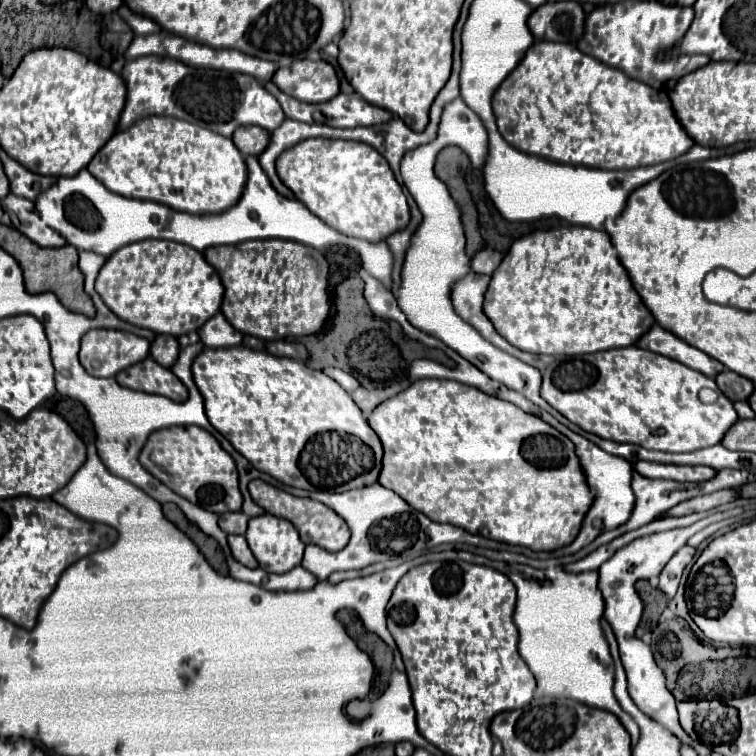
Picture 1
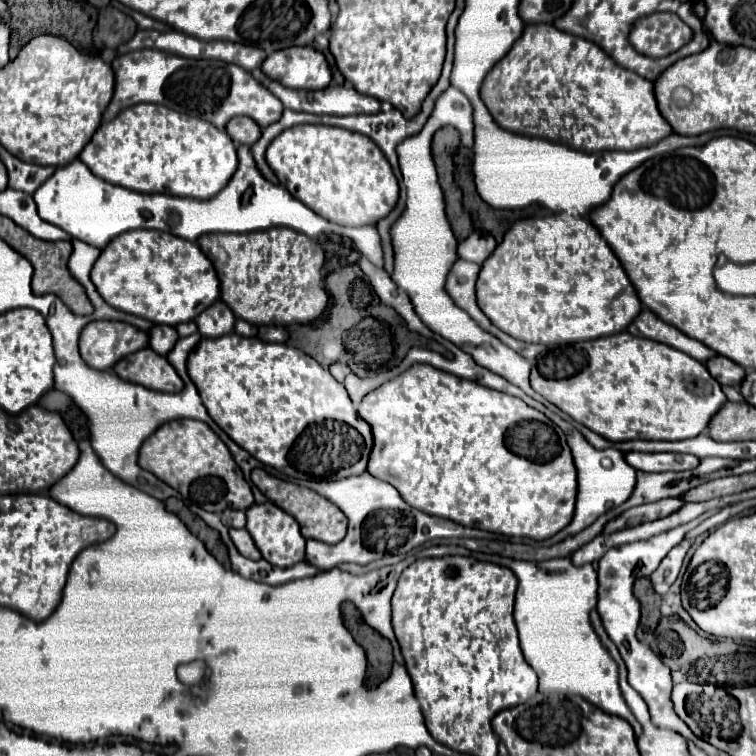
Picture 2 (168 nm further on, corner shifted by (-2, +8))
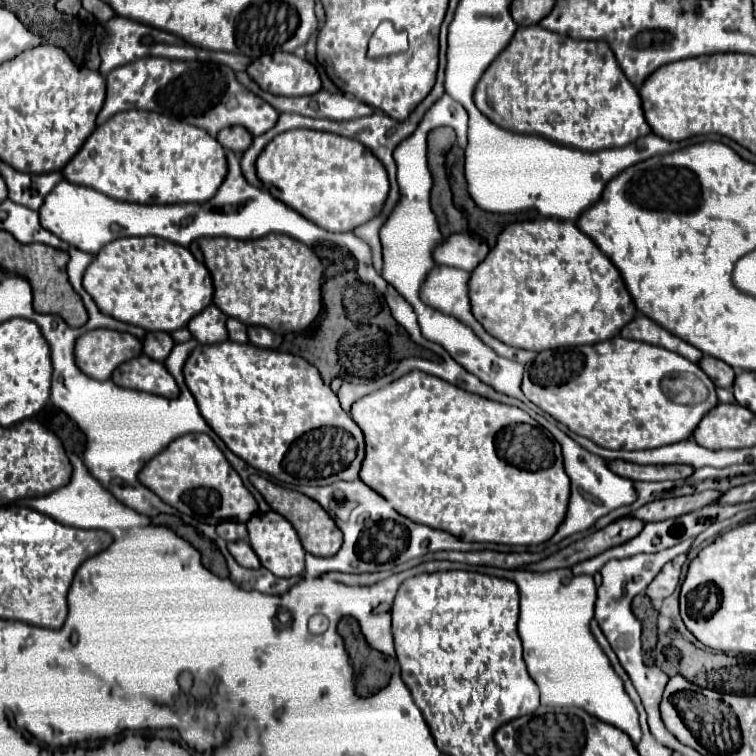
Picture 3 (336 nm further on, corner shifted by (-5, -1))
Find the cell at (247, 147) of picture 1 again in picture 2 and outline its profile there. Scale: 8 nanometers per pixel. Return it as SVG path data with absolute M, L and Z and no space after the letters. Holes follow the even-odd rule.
M232 118L226 124L226 132L236 144L246 144L246 146L252 146L260 138L260 126L254 124L254 120L250 118Z

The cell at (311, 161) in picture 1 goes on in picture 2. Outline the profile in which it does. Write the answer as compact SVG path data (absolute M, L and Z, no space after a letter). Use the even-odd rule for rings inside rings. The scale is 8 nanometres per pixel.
M298 124L284 132L280 132L266 150L266 162L272 172L280 180L280 184L294 194L302 204L314 210L318 216L336 222L340 226L364 226L376 224L382 216L386 216L398 202L398 182L392 174L392 168L382 156L382 150L366 136L358 132L350 132L344 128L322 126L322 124Z

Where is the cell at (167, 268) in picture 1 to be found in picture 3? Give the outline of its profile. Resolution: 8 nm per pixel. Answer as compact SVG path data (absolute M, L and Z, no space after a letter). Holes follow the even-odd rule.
M123 237L105 245L105 249L97 253L95 261L85 271L83 287L93 297L93 301L97 301L101 313L143 327L145 331L171 333L181 327L187 327L187 323L197 313L201 313L207 305L213 303L213 279L209 269L199 263L189 249L157 237Z

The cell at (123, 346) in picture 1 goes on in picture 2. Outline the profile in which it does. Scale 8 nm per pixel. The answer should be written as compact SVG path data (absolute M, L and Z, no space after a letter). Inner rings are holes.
M94 320L80 334L80 356L94 370L112 370L124 356L148 346L148 334L126 322Z

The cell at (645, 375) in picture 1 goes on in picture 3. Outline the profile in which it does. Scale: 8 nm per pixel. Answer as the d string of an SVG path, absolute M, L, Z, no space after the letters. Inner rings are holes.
M619 335L595 345L537 353L537 357L525 365L521 389L531 403L567 425L573 433L583 435L605 449L625 451L655 449L685 441L693 435L701 419L719 405L713 381L697 363L657 345L623 339Z

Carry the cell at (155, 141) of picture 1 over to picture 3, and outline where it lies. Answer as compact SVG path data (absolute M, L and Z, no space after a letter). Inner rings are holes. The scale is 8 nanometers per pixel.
M125 111L99 125L81 151L67 163L63 177L77 185L93 187L113 199L131 203L205 203L227 177L227 157L223 145L205 129L165 117L153 111Z

